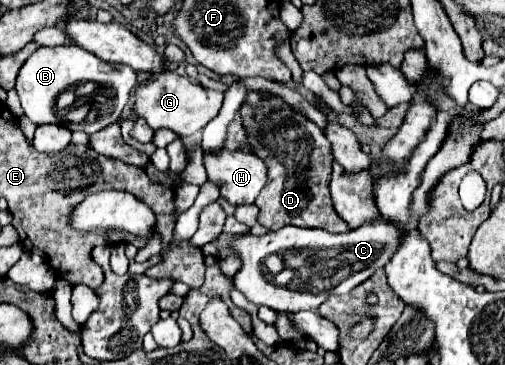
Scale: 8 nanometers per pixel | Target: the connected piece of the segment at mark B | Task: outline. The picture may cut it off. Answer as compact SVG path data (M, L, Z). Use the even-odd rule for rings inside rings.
M40 46L26 62L24 68L18 72L16 78L16 92L24 110L24 116L28 116L34 124L42 126L42 124L64 124L70 130L84 130L86 134L94 134L98 130L102 130L104 126L116 122L124 110L124 106L128 104L130 98L130 90L136 84L138 74L132 68L126 68L126 64L110 64L100 60L98 56L94 56L92 52L86 52L78 46ZM82 82L94 82L100 88L108 88L108 104L102 102L100 108L96 110L96 114L90 114L88 120L82 120L80 124L74 122L64 122L56 116L54 106L56 106L56 96L76 84Z

